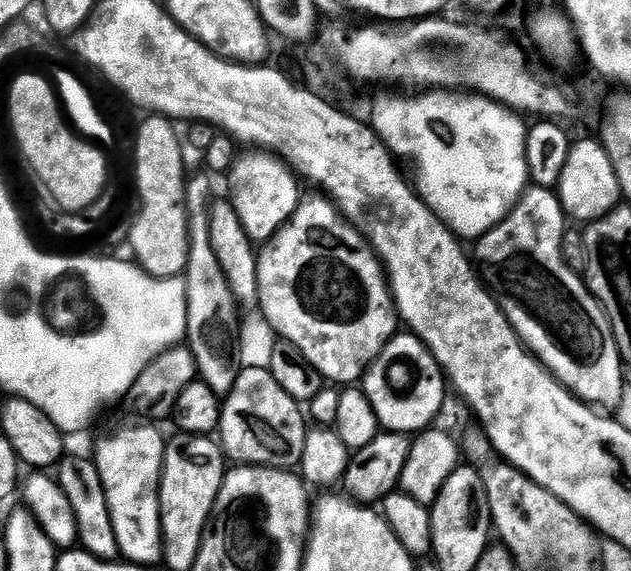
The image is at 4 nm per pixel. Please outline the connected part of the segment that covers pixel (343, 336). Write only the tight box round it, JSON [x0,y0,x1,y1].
[256,196,398,384]

